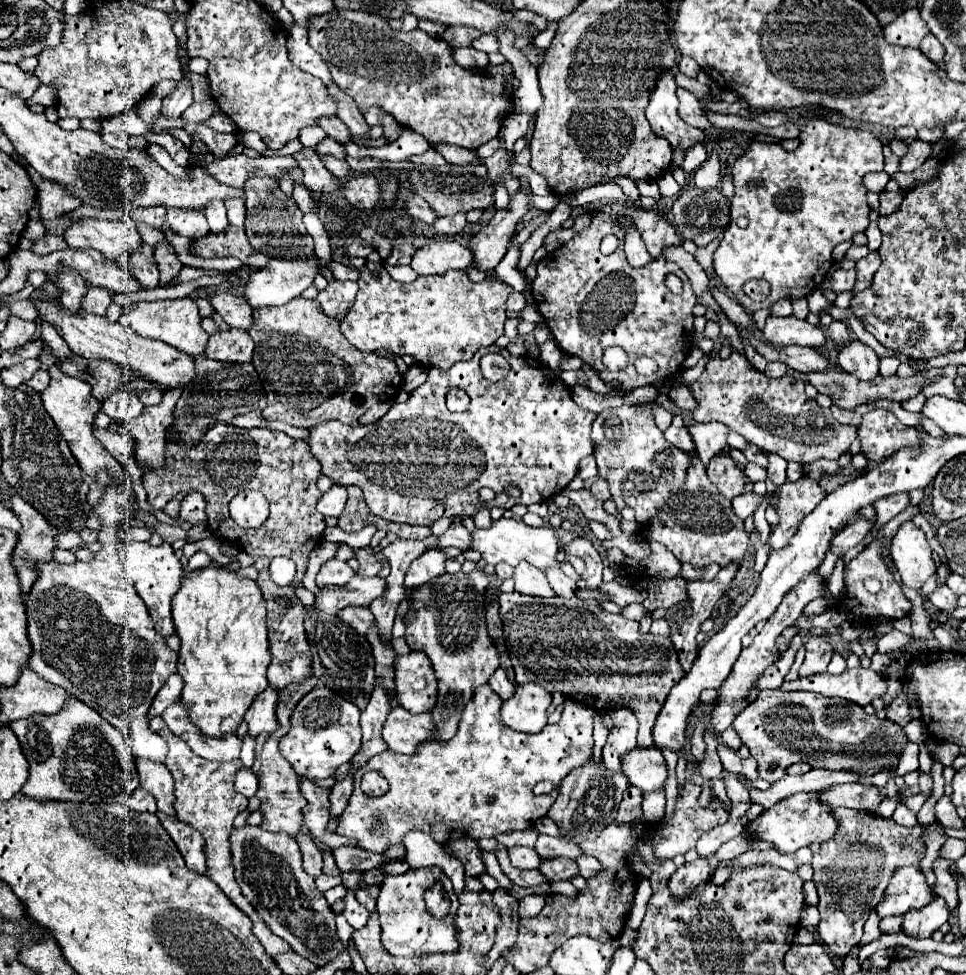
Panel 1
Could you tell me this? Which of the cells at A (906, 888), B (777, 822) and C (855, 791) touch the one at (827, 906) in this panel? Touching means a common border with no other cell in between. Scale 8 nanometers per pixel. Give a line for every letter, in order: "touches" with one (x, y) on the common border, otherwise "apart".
A: touches (889, 881)
B: touches (837, 827)
C: touches (854, 809)

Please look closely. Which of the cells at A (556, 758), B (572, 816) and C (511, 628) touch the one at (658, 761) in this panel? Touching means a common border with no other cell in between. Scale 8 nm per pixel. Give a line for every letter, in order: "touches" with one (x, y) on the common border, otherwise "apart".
A: apart
B: touches (626, 778)
C: touches (644, 747)

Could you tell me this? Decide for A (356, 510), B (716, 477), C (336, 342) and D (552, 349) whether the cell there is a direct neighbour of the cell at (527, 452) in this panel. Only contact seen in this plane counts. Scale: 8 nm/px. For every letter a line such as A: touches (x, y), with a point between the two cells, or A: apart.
A: touches (362, 493)
B: apart
C: touches (334, 420)
D: touches (547, 365)

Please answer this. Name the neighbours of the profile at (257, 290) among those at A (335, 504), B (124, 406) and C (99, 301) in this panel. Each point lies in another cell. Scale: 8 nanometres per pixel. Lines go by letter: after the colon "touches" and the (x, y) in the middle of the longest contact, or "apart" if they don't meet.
A: apart
B: apart
C: apart

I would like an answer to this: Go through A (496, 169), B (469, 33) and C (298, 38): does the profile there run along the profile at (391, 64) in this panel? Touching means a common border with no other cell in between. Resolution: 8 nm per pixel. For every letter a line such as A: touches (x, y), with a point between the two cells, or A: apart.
A: touches (500, 127)
B: touches (445, 42)
C: touches (319, 54)

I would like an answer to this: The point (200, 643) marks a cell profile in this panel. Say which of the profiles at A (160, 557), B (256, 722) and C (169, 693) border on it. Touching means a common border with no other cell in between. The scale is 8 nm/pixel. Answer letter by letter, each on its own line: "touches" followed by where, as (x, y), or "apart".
A: touches (171, 606)
B: touches (253, 700)
C: touches (182, 684)

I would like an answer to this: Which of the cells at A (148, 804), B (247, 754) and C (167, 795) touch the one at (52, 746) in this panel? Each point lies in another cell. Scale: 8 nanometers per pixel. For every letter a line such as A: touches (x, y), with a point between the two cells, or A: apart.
A: touches (130, 794)
B: apart
C: touches (137, 772)

